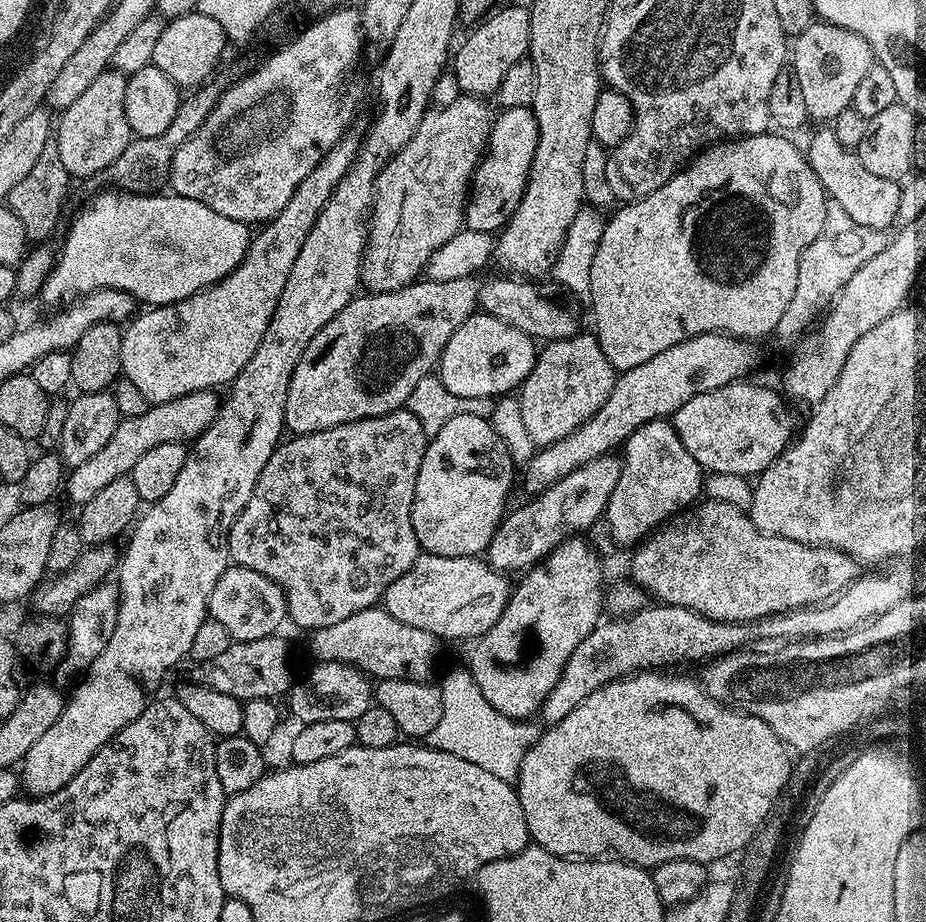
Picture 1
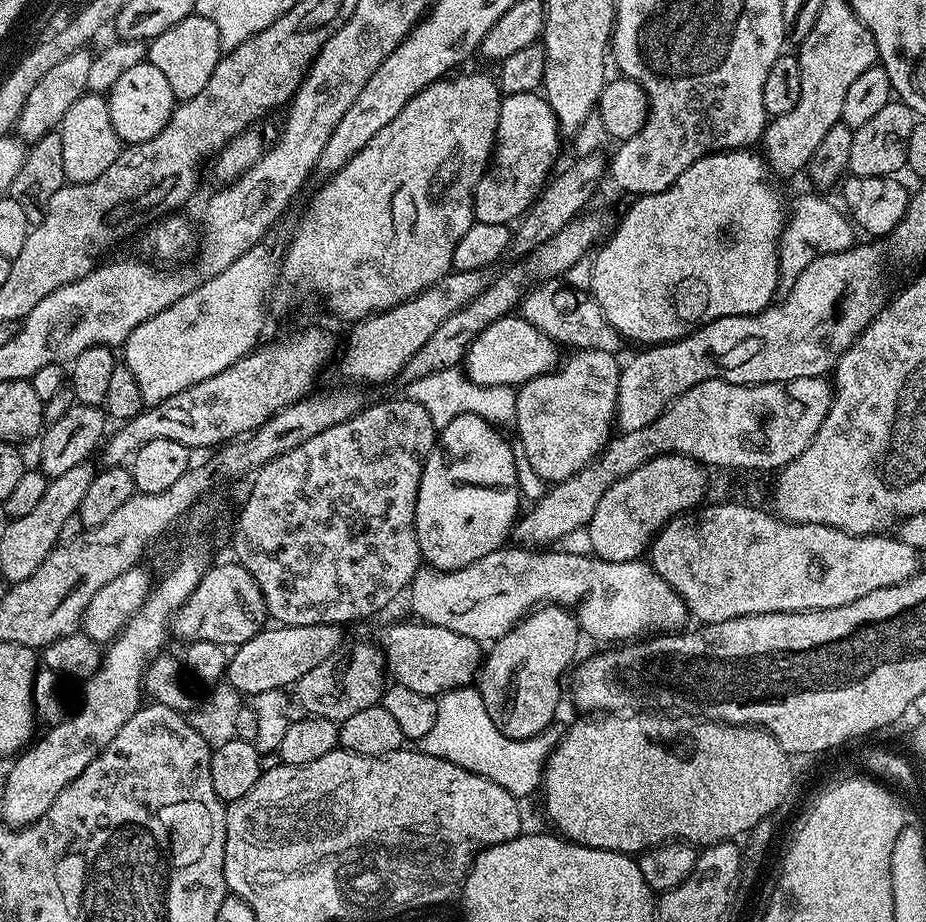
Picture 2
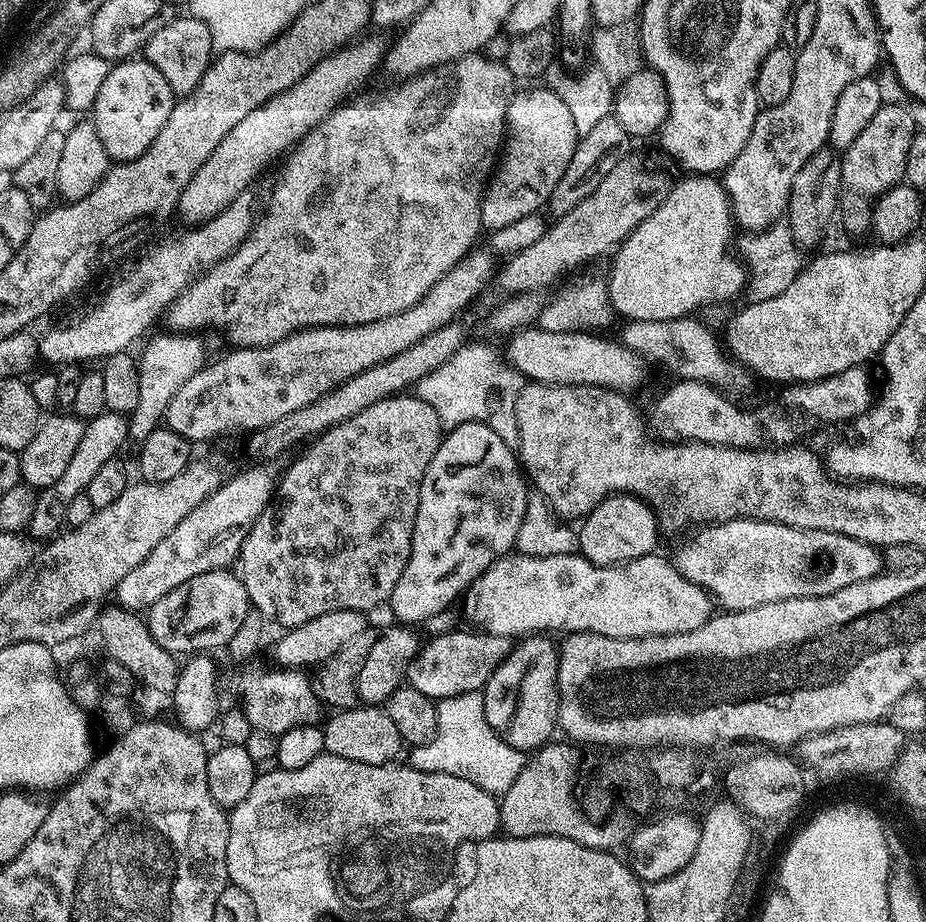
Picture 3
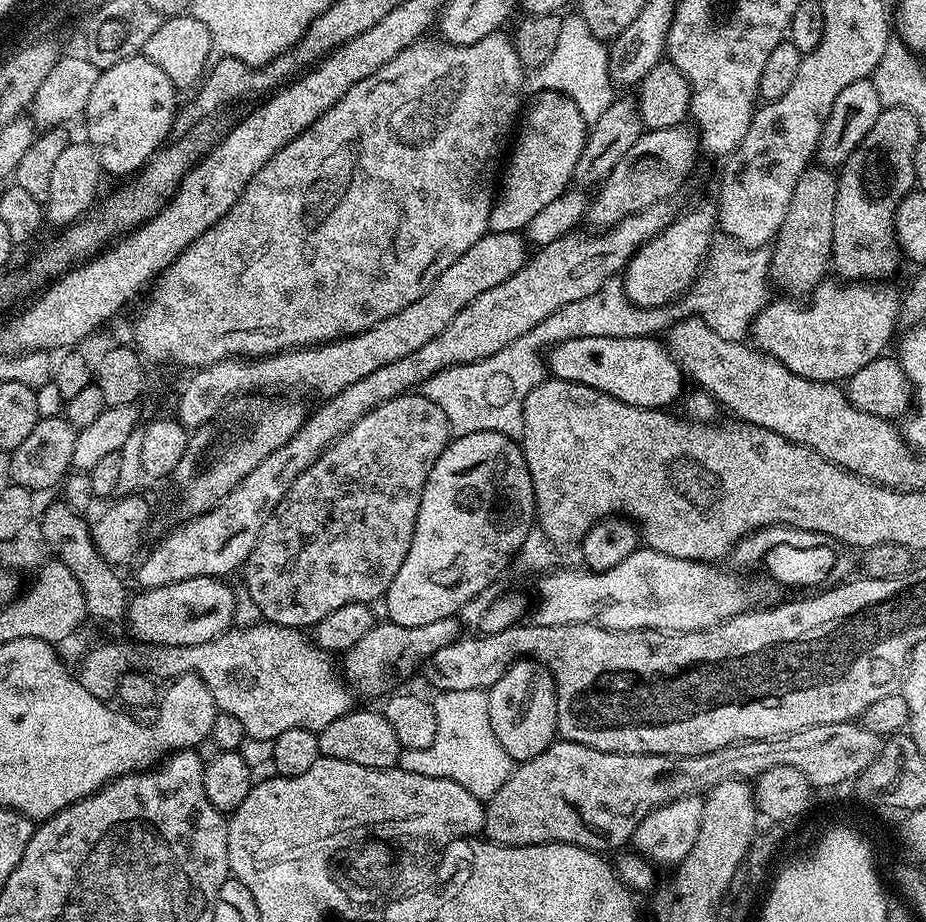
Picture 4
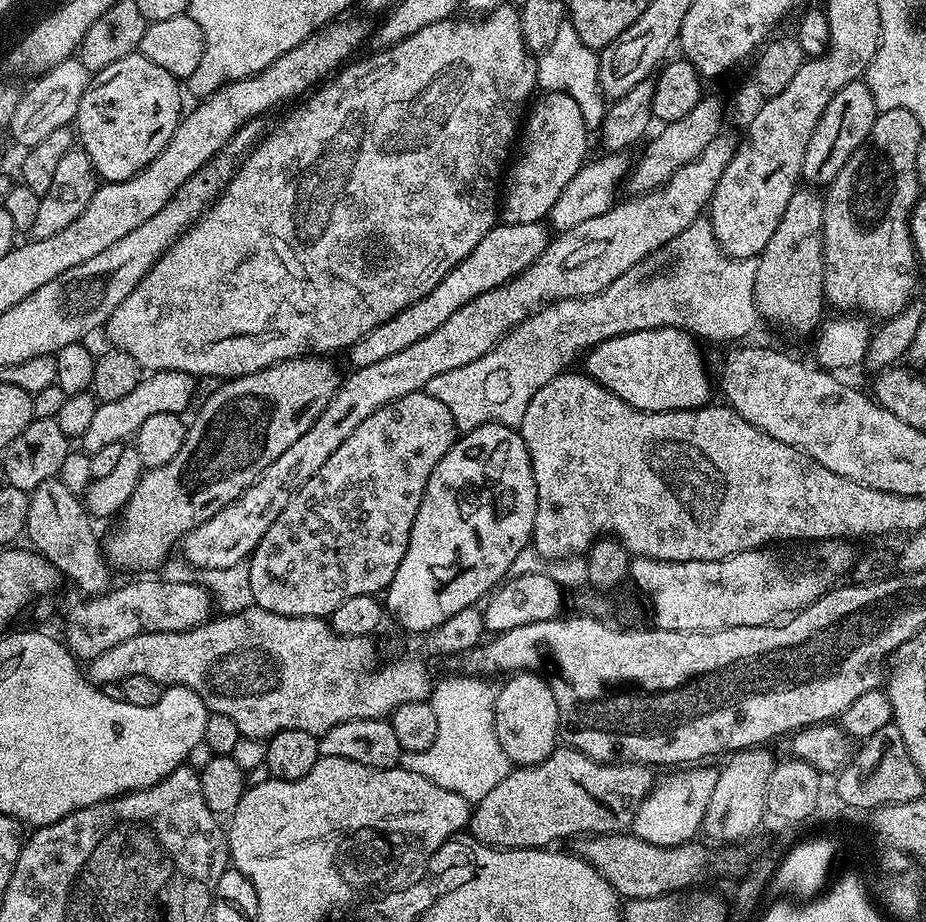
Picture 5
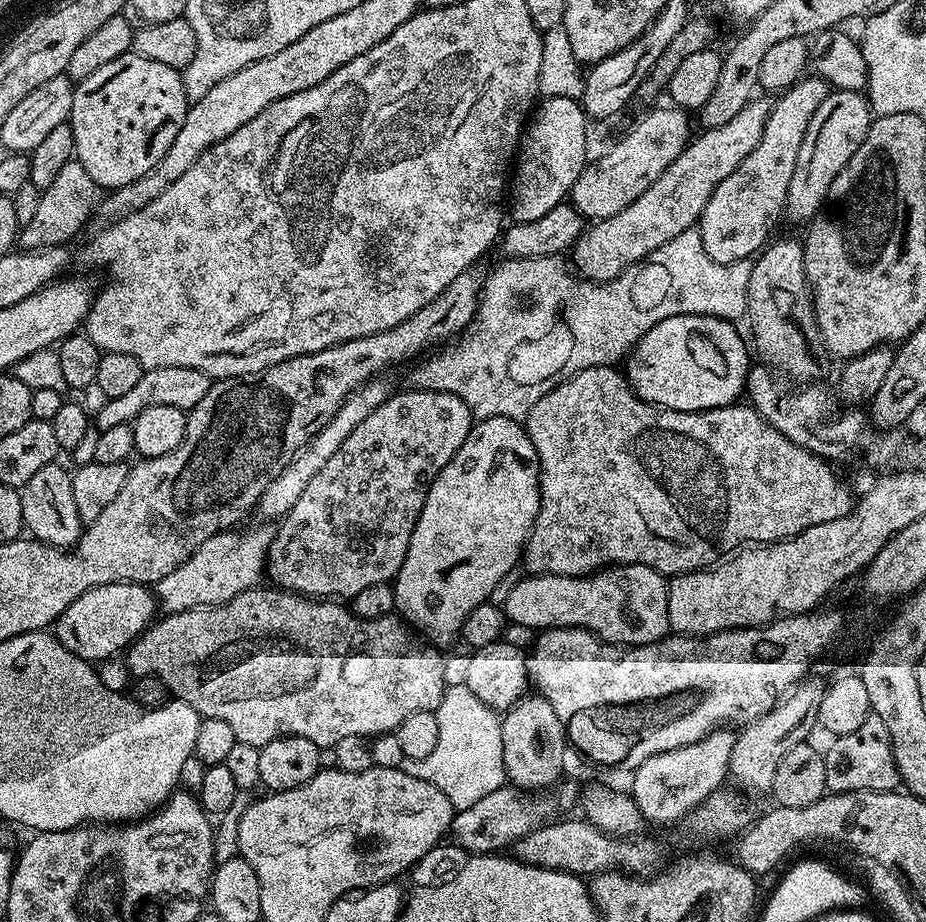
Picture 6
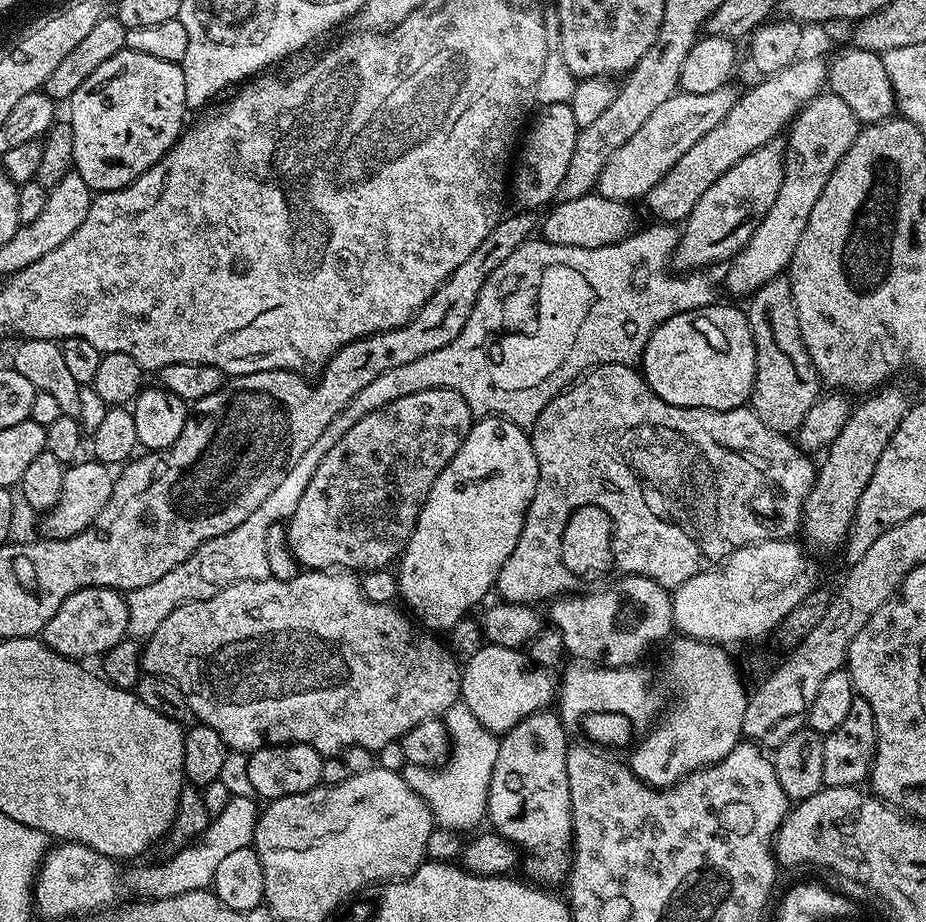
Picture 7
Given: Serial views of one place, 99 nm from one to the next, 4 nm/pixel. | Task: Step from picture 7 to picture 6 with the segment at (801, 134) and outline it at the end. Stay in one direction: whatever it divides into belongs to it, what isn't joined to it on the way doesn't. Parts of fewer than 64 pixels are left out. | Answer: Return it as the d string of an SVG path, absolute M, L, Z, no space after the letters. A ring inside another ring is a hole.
M829 91L822 106L814 110L810 126L806 126L806 134L802 138L802 147L798 149L794 175L790 177L790 190L784 203L784 216L787 219L801 226L815 220L828 198L834 178L842 172L846 162L850 162L854 150L862 146L873 119L874 113L863 91Z

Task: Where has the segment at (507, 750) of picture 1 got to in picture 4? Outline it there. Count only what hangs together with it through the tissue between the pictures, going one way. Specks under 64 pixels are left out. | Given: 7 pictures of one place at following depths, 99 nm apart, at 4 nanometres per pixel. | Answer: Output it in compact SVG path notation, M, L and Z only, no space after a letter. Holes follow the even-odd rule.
M479 688L442 692L432 700L432 705L434 714L438 714L438 735L434 743L426 746L426 750L403 749L398 766L402 770L410 770L410 774L426 774L426 778L446 778L450 782L458 782L458 786L487 802L494 793L502 790L514 767L510 754L502 750L502 742L494 738L487 691Z

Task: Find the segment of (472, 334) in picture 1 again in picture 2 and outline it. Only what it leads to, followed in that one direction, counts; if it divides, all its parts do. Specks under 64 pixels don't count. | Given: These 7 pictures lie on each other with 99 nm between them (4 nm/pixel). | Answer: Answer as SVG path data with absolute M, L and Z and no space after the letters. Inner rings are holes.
M509 314L486 326L486 330L474 338L464 355L462 368L478 386L511 388L552 371L561 363L560 352L561 349L546 334L542 334L542 330L530 326L530 322L523 320L519 314Z

